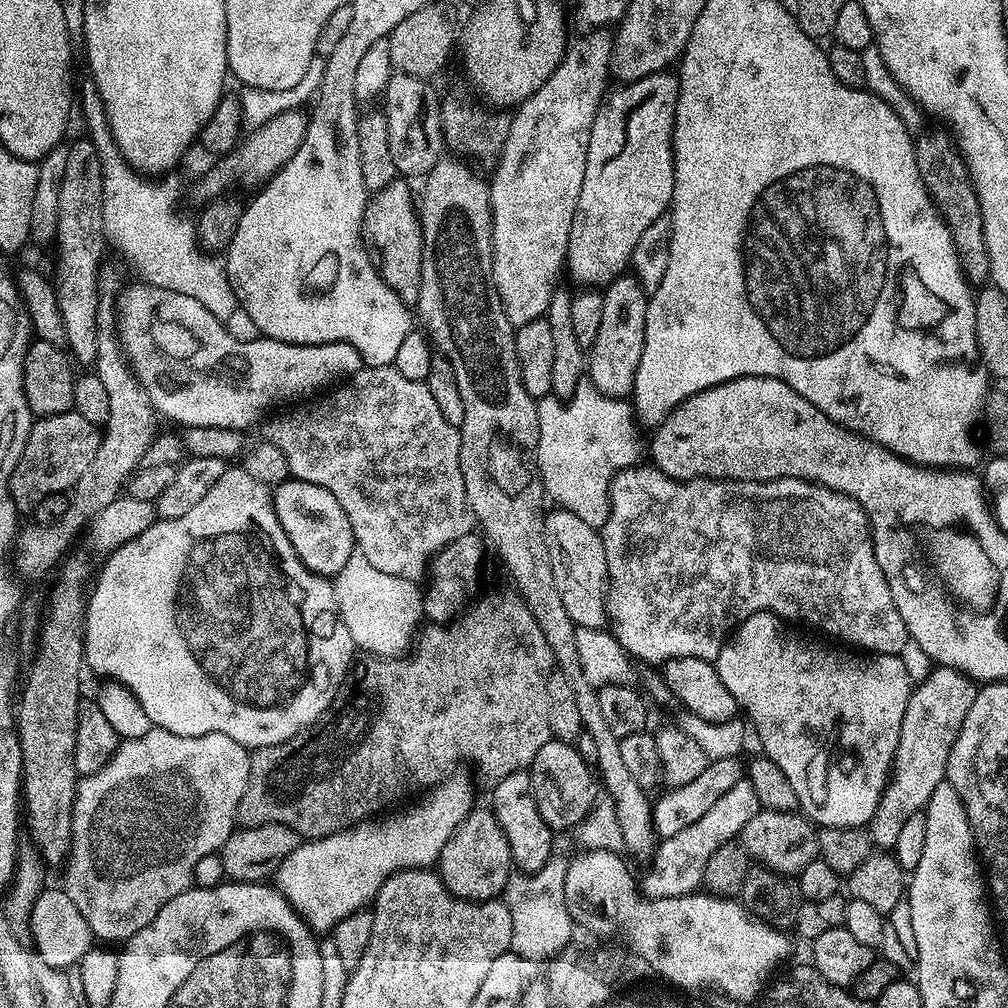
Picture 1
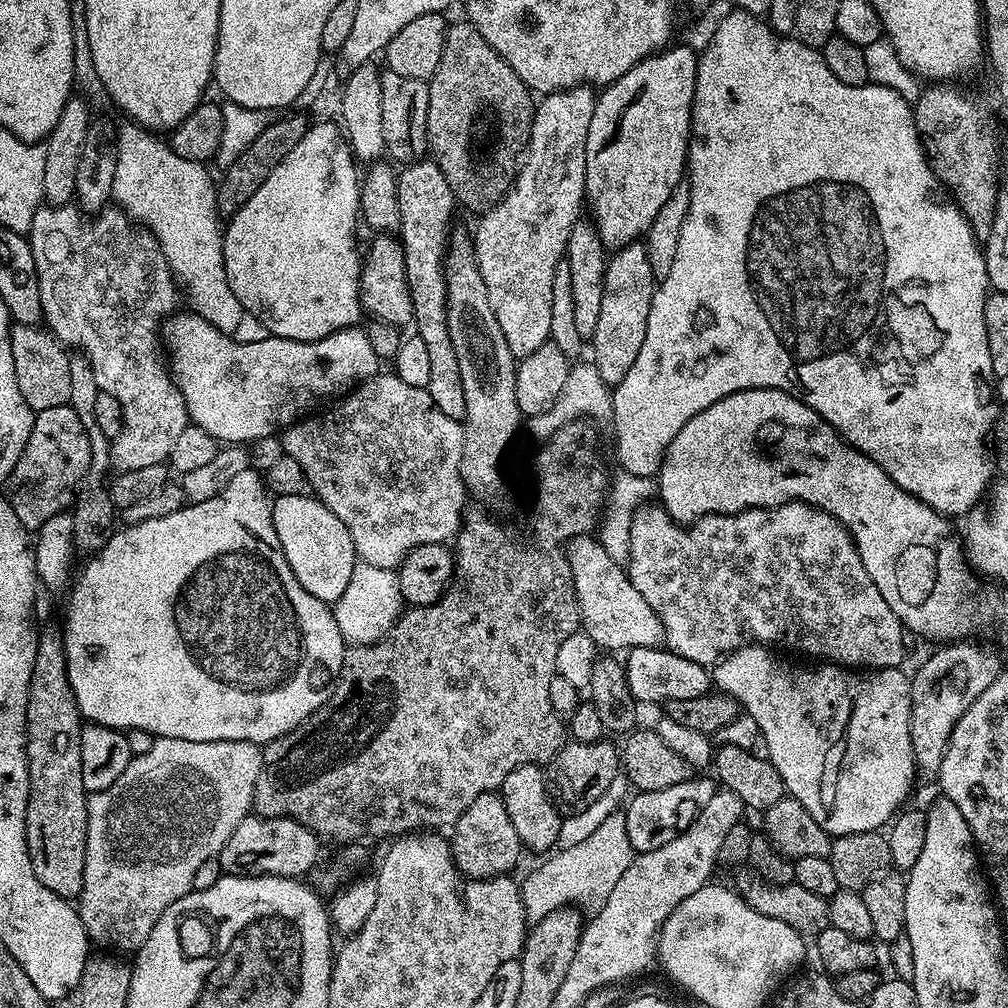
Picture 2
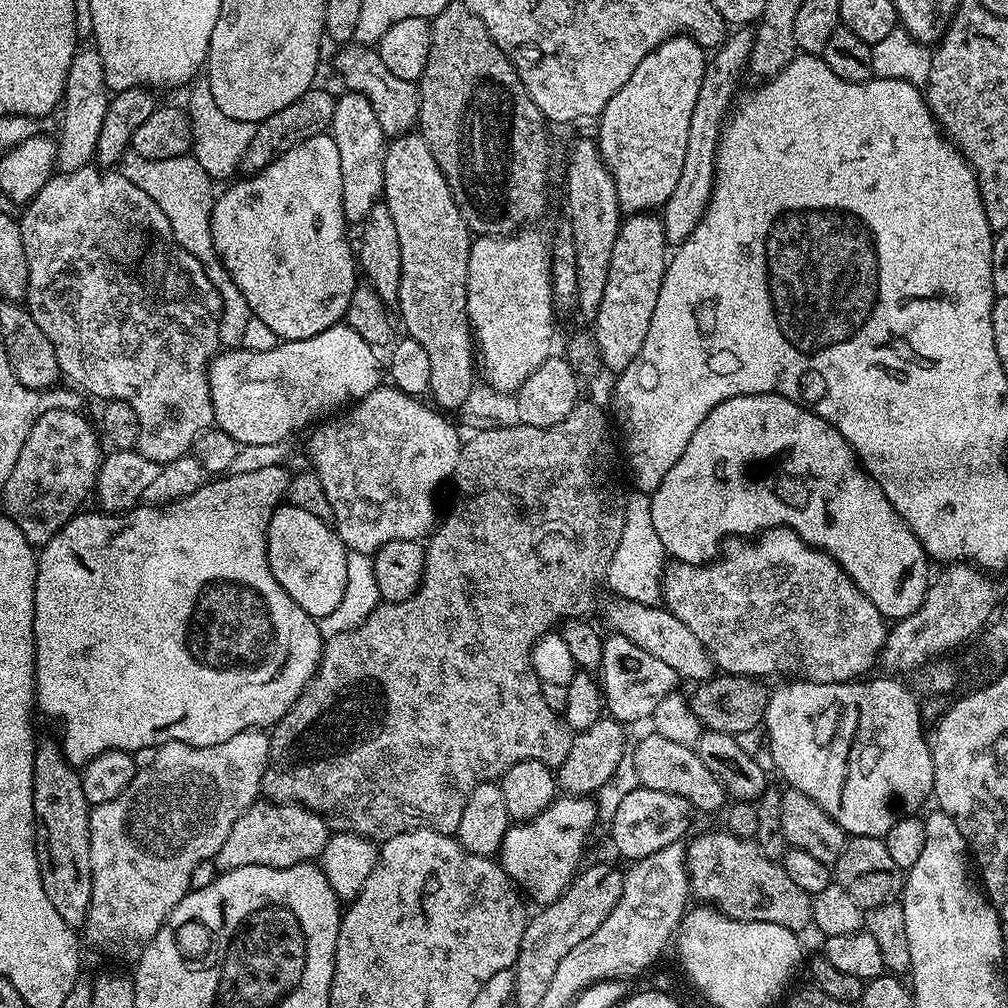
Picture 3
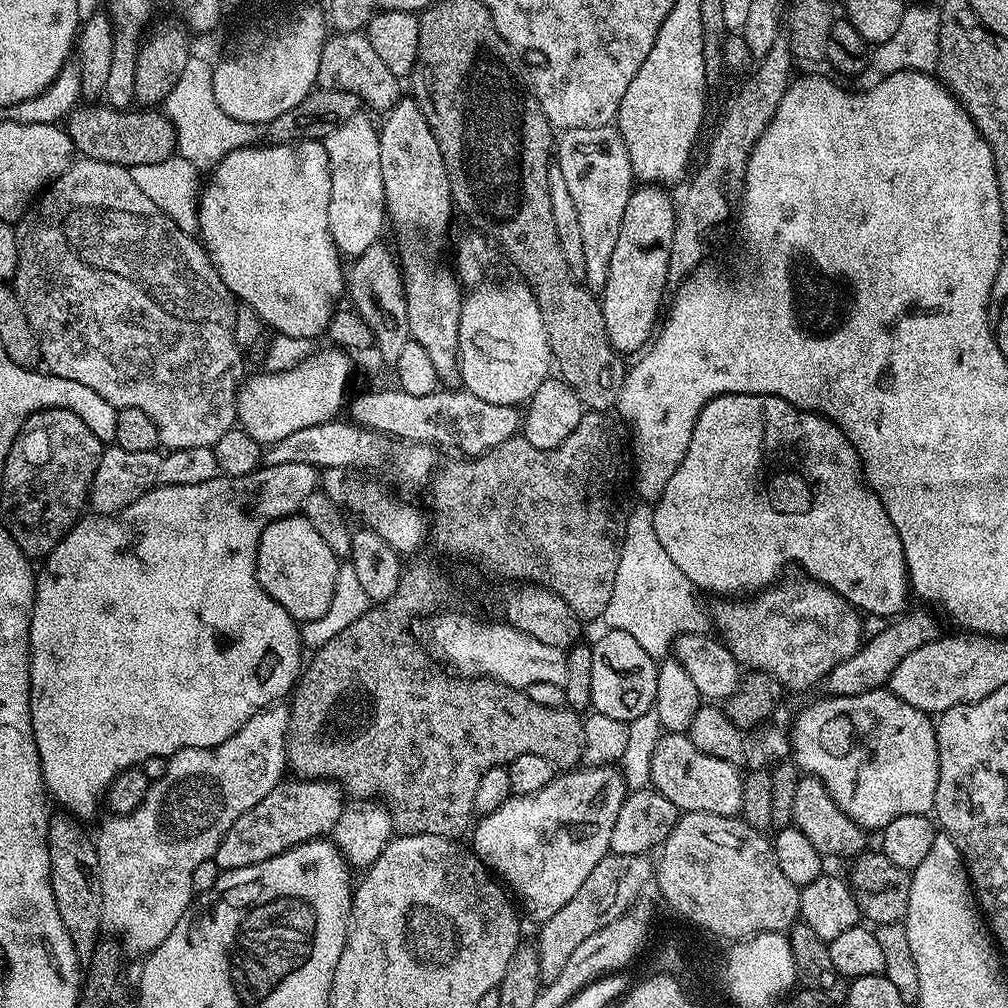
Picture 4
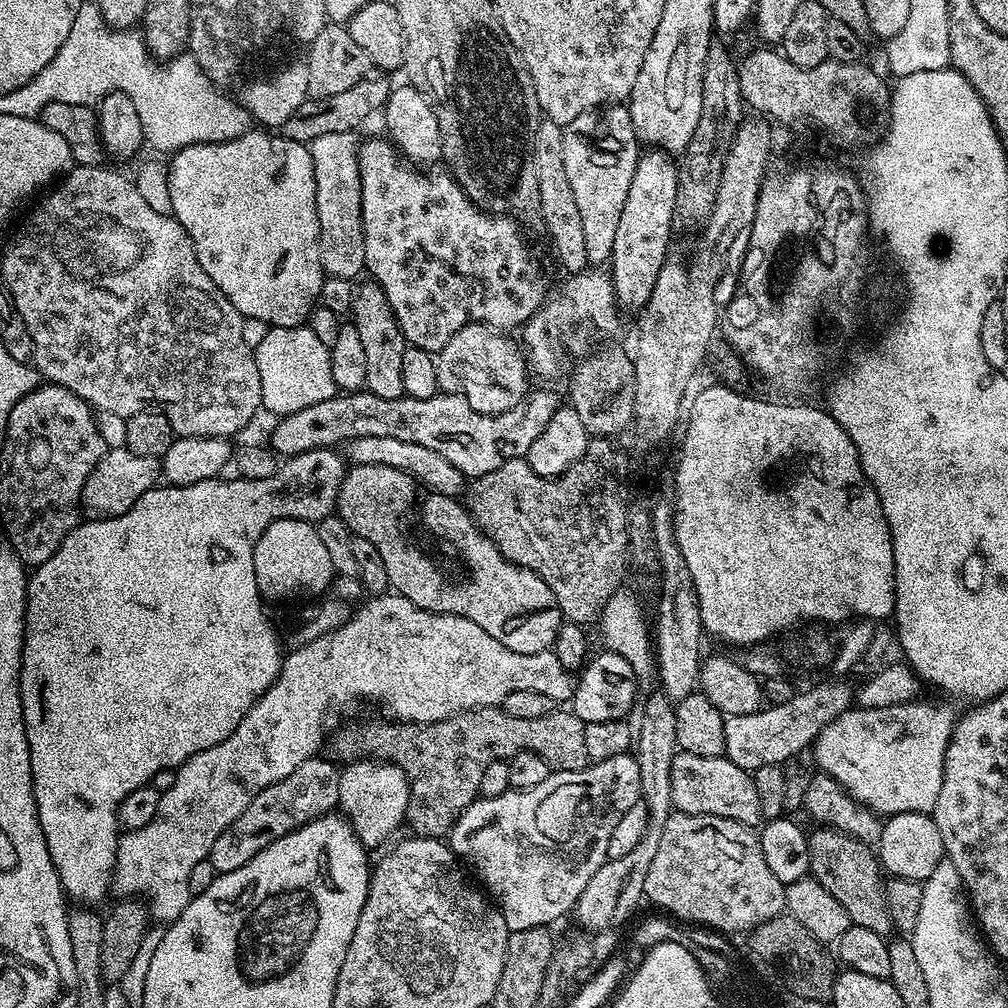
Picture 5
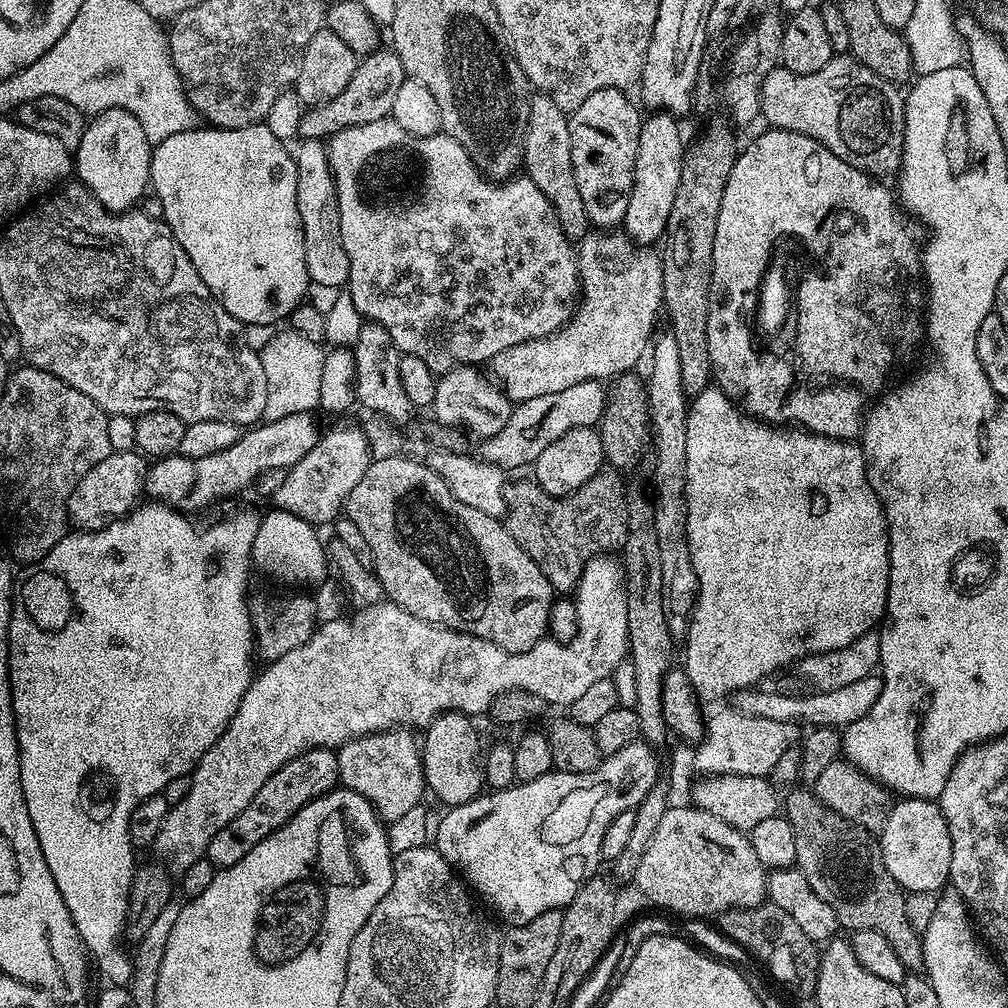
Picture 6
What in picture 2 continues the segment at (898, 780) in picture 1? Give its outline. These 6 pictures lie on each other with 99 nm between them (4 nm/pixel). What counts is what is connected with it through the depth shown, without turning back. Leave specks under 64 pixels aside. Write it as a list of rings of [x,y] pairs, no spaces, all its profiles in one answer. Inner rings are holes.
[[[963,639],[951,641],[941,645],[934,654],[930,655],[917,670],[912,684],[908,686],[911,694],[911,728],[910,742],[916,755],[916,770],[921,777],[935,777],[942,766],[942,758],[946,754],[946,746],[950,740],[950,734],[959,718],[978,700],[979,695],[986,690],[994,678],[1000,675],[1004,665],[999,656],[992,650],[974,643],[974,640]]]

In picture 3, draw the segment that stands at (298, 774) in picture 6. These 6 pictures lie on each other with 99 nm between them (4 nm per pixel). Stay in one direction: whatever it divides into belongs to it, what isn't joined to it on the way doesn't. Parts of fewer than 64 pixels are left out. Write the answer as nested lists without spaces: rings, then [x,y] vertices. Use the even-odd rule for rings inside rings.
[[[260,798],[230,826],[230,834],[226,834],[226,842],[222,842],[214,858],[216,870],[217,873],[229,872],[242,866],[289,868],[312,862],[324,853],[329,835],[328,824],[317,812],[300,804],[275,804],[273,800]]]

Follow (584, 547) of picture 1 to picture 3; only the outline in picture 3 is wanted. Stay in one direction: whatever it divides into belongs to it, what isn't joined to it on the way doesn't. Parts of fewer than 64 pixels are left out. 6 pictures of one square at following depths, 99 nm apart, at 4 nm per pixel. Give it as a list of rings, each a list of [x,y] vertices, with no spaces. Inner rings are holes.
[[[612,598],[604,608],[604,620],[612,627],[611,631],[615,635],[630,638],[634,646],[642,646],[646,654],[654,654],[654,658],[666,662],[666,666],[670,666],[677,677],[685,676],[691,682],[712,679],[714,665],[711,654],[705,650],[702,642],[698,642],[698,638],[694,638],[694,634],[686,627],[686,622],[674,618],[674,614],[667,608]]]

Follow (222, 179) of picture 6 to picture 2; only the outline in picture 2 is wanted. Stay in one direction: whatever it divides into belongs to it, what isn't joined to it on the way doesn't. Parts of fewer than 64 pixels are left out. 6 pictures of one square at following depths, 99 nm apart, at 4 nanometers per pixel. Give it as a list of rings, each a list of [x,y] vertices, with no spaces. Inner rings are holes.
[[[339,123],[336,124],[316,124],[309,127],[307,134],[282,158],[282,162],[258,186],[258,190],[251,196],[250,202],[246,202],[227,221],[224,233],[224,265],[226,266],[226,278],[230,282],[230,290],[234,290],[234,295],[238,302],[242,302],[245,310],[252,312],[266,326],[266,330],[273,336],[281,336],[287,340],[321,340],[335,332],[341,332],[344,328],[351,328],[359,325],[362,317],[360,306],[360,269],[362,267],[361,253],[356,253],[356,224],[360,215],[360,182],[361,173],[356,173],[358,161],[352,155],[352,148],[348,144],[347,135]]]

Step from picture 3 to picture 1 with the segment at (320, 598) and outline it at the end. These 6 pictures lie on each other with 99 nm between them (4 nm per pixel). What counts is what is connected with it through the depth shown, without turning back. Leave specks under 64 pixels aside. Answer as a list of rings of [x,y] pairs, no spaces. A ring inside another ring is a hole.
[[[289,478],[272,488],[272,501],[278,522],[282,522],[282,530],[286,530],[286,538],[290,538],[290,544],[294,546],[300,561],[320,576],[339,576],[342,566],[346,566],[356,548],[356,539],[350,530],[346,510],[338,506],[338,498],[334,498],[330,490],[314,486],[314,482]]]

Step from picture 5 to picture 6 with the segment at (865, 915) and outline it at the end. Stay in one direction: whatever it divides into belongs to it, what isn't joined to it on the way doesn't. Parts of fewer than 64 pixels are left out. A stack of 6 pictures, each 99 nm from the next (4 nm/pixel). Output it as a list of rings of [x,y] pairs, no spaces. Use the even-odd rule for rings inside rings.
[[[796,786],[789,792],[792,793],[788,797],[783,797],[782,812],[790,822],[790,831],[794,833],[795,867],[806,874],[810,890],[814,890],[814,894],[818,894],[818,898],[822,898],[822,902],[826,902],[826,906],[834,910],[837,925],[841,929],[848,928],[849,933],[874,930],[877,934],[882,934],[882,938],[886,938],[886,942],[890,942],[890,947],[897,952],[904,969],[912,974],[919,973],[924,966],[924,941],[921,933],[910,926],[910,918],[906,918],[906,893],[898,882],[894,882],[890,870],[886,870],[879,839],[854,822],[842,818],[842,814],[834,814],[830,806],[826,806],[816,797],[811,787]]]

